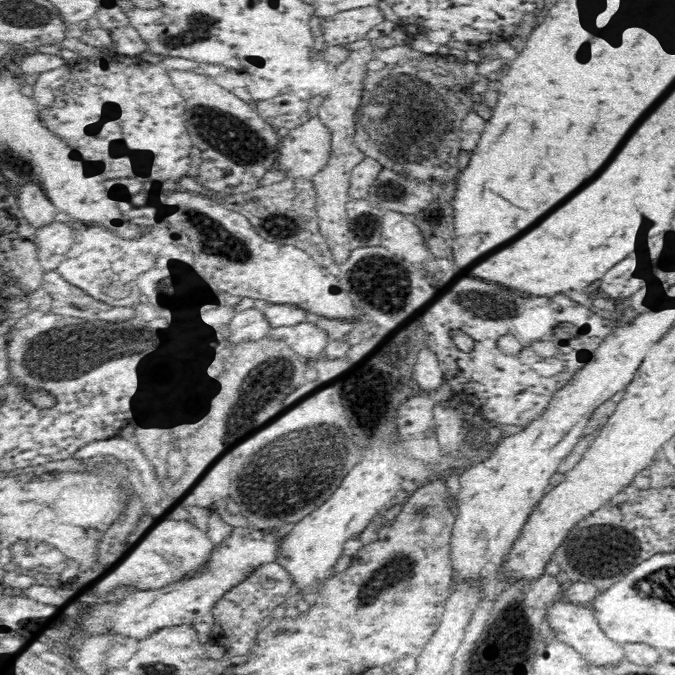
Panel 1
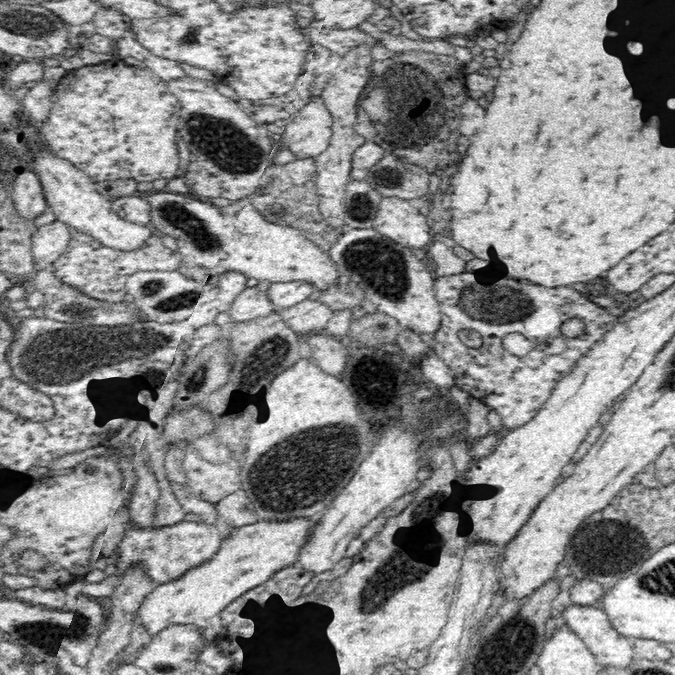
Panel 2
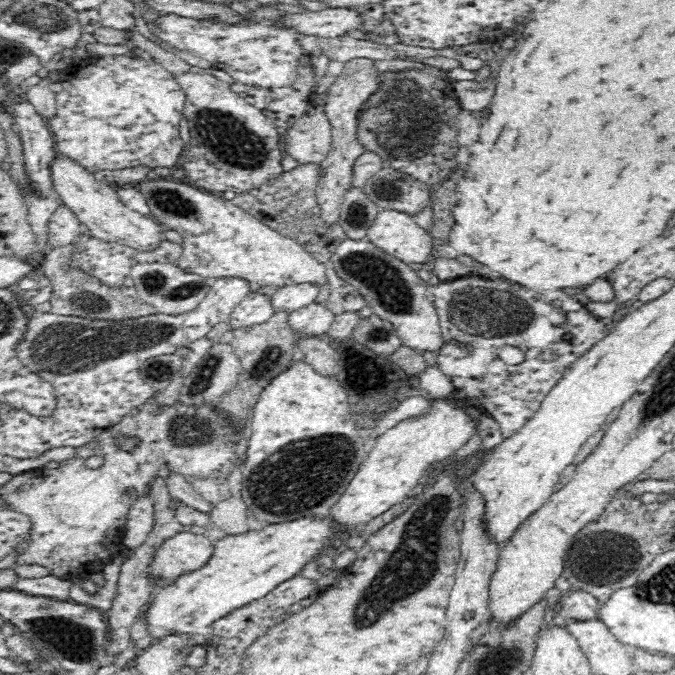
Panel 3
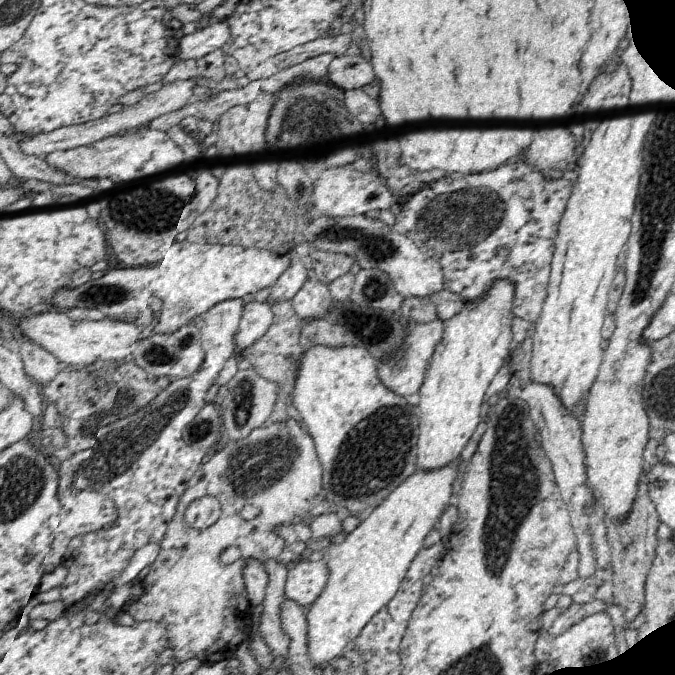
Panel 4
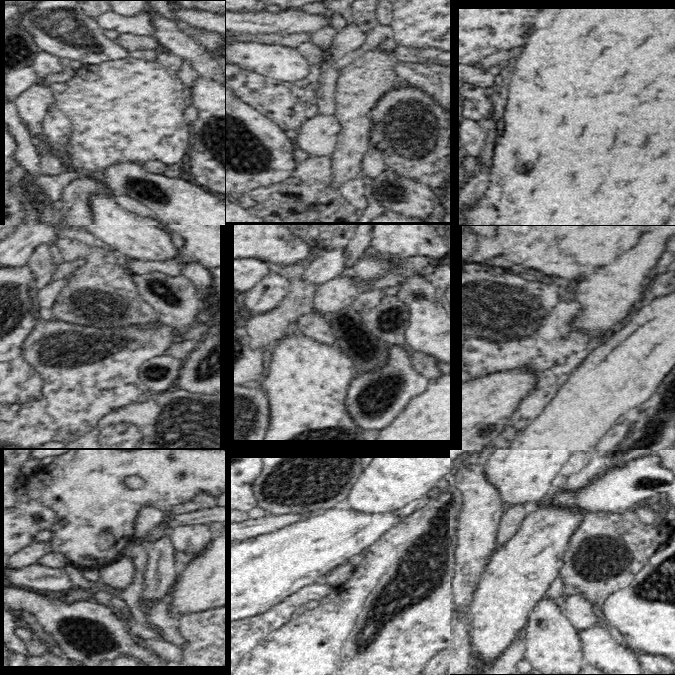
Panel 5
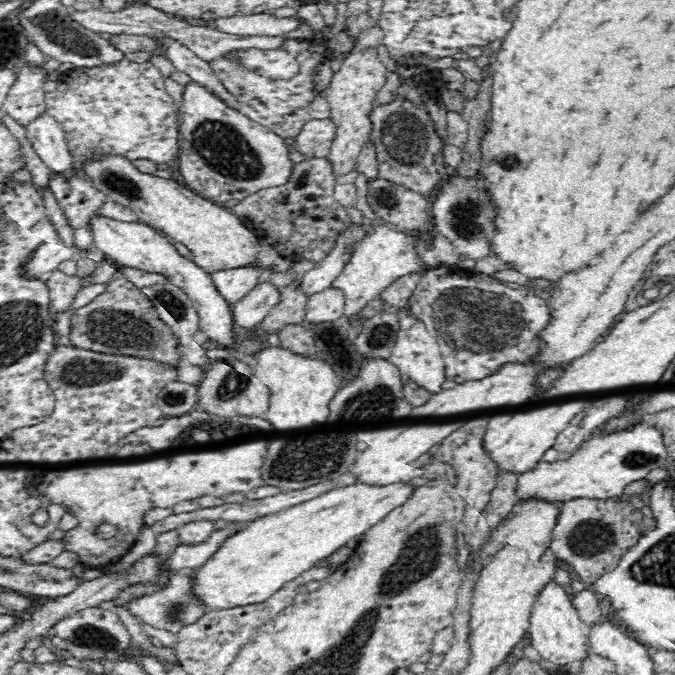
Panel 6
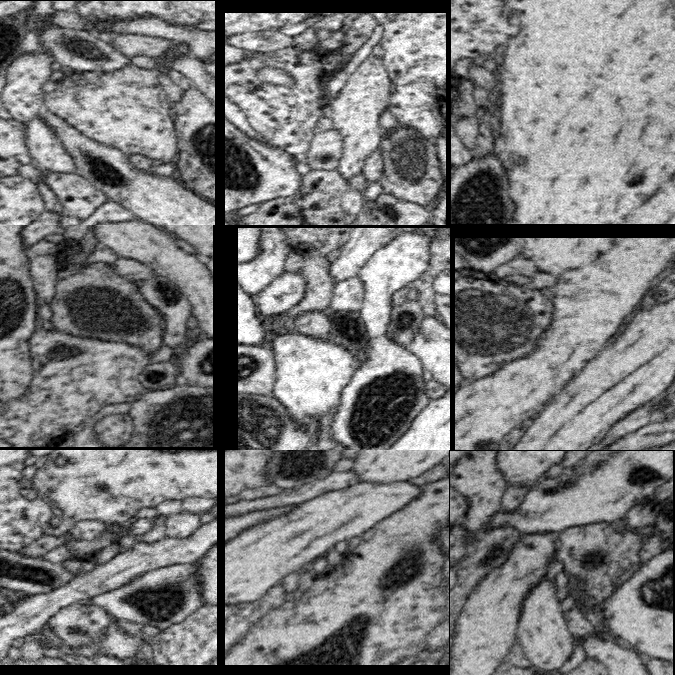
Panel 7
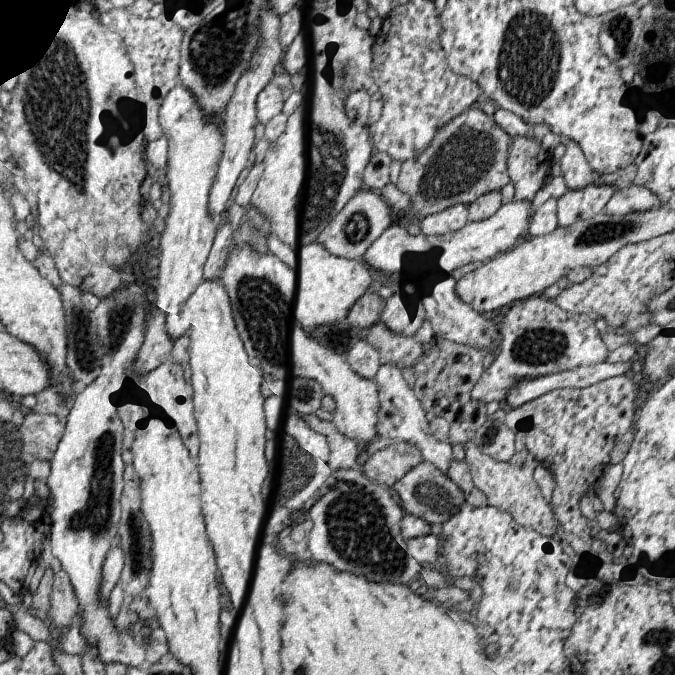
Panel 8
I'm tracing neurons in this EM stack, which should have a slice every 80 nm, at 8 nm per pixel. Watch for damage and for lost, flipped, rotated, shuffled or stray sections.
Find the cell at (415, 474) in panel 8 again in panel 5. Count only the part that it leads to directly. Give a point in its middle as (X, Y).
(416, 135)

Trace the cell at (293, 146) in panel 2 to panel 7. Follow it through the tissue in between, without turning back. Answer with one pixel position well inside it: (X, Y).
(325, 151)

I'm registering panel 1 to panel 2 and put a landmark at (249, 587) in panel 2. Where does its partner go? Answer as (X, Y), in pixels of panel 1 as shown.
(238, 588)

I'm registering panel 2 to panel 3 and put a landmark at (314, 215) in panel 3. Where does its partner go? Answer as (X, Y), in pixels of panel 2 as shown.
(318, 206)

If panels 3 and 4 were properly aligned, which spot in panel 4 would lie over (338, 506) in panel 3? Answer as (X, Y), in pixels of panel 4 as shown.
(420, 469)

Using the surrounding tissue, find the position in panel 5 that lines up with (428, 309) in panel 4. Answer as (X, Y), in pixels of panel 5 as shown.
(427, 362)

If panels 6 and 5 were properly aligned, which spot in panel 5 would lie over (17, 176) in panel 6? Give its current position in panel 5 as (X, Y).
(29, 174)

